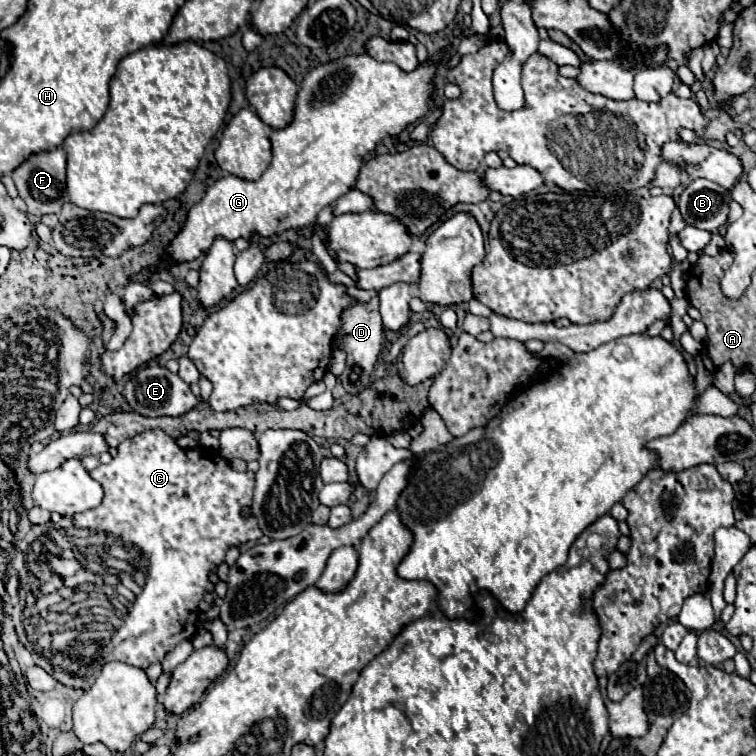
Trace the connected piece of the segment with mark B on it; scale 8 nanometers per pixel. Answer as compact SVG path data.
M693 179L677 199L677 209L687 225L715 233L727 223L731 191L709 181Z

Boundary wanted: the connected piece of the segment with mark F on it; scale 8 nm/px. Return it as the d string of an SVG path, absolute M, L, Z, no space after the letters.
M55 147L51 151L41 151L29 155L17 169L11 171L11 177L19 189L19 197L27 203L27 211L35 217L45 213L59 213L61 205L69 201L65 189L65 151L63 147Z

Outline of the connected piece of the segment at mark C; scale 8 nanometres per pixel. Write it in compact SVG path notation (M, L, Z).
M153 429L119 443L119 455L111 463L93 469L91 477L95 477L95 481L99 481L105 489L103 503L97 509L73 515L73 525L121 537L125 543L135 545L149 559L149 571L141 593L135 597L121 627L113 633L113 637L99 639L97 661L107 663L117 659L125 661L127 665L147 669L153 663L161 663L163 657L173 651L179 641L187 641L193 637L193 627L197 627L199 619L197 605L203 593L211 591L207 573L211 569L217 569L217 565L225 559L227 549L237 547L245 541L257 541L263 535L259 533L253 517L241 517L241 507L249 505L253 497L255 473L237 473L223 457L215 453L213 461L213 457L209 457L201 447L181 449L175 439L159 429Z

